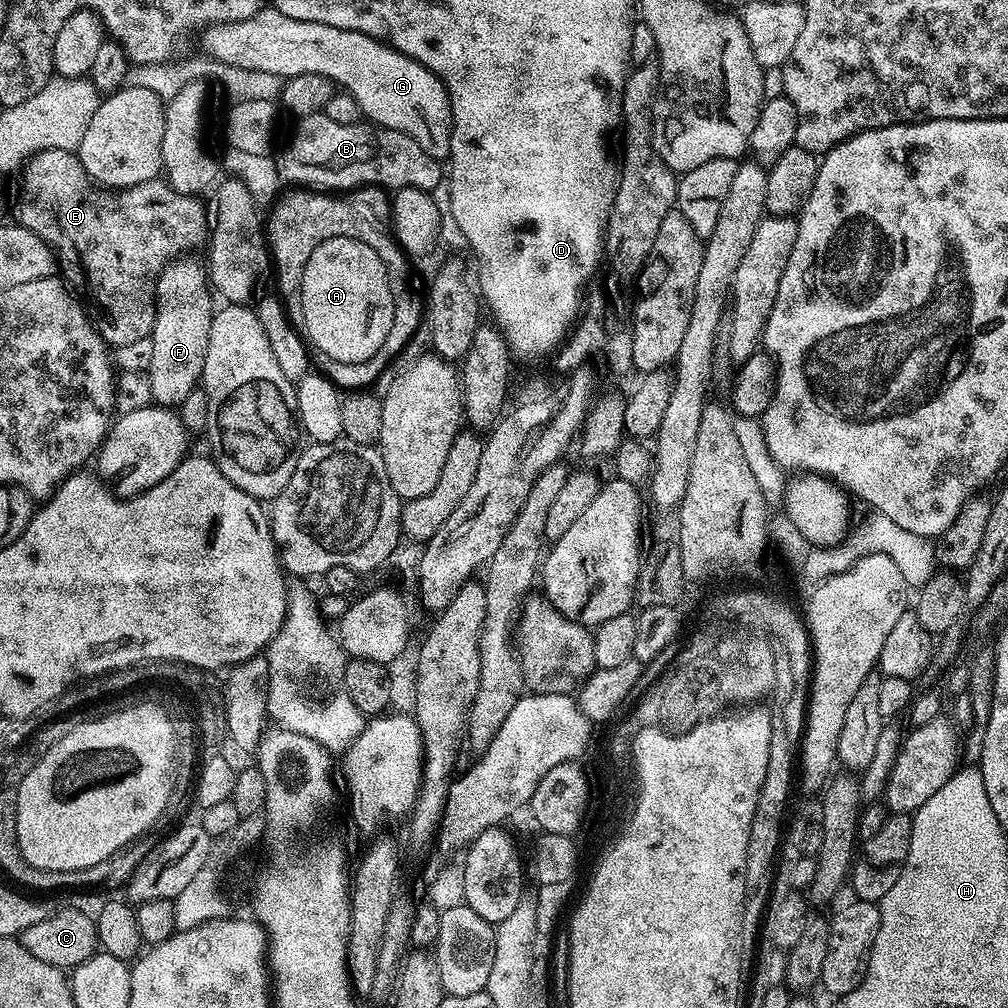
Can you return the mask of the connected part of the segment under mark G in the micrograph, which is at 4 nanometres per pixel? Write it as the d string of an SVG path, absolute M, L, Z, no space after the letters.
M265 6L250 18L229 24L209 24L203 29L204 48L211 59L218 63L232 64L250 71L262 71L283 78L298 74L322 74L329 76L343 91L349 92L358 102L361 113L380 112L383 127L393 128L418 142L430 158L444 162L452 155L452 107L444 84L426 66L414 58L396 51L389 44L381 44L372 36L361 32L342 30L338 26L326 26L322 22L302 22L286 18L275 6Z

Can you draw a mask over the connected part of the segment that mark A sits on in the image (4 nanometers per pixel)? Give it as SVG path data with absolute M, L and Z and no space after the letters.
M349 236L326 238L314 250L308 253L302 274L298 278L300 284L300 316L304 319L303 335L307 343L316 352L334 358L340 364L357 364L366 362L382 346L386 334L390 334L390 322L394 322L394 298L390 294L388 271L366 246L366 242L358 242Z

